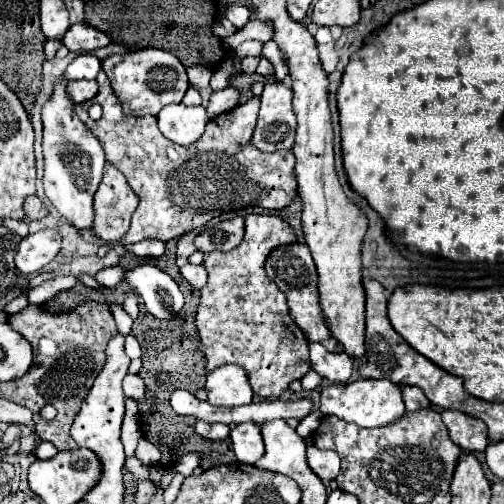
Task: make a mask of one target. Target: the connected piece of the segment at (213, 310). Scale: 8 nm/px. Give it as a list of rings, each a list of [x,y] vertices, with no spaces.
[[[251,213],[251,215],[245,215],[245,237],[233,251],[205,253],[205,269],[209,273],[209,281],[201,289],[201,303],[195,315],[199,349],[207,359],[205,367],[207,371],[213,371],[227,363],[235,363],[243,367],[247,371],[253,391],[263,397],[281,395],[283,391],[287,391],[291,381],[303,379],[303,375],[311,369],[307,337],[287,313],[285,295],[277,287],[273,287],[271,279],[265,275],[265,269],[263,269],[263,263],[269,257],[271,249],[293,243],[293,241],[297,241],[297,235],[281,217]]]

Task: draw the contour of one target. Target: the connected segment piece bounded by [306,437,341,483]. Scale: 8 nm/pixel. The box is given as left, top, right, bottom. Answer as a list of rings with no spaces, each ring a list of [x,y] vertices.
[[[311,437],[308,438],[306,446],[306,457],[309,467],[313,469],[313,473],[323,481],[329,483],[333,481],[340,472],[341,460],[337,453],[332,450],[320,450],[313,445]]]

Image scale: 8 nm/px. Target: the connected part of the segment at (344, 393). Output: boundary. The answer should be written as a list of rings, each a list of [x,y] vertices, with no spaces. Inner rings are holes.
[[[361,379],[347,385],[329,385],[321,391],[321,409],[325,415],[337,415],[359,427],[383,427],[407,413],[401,387],[389,379]]]

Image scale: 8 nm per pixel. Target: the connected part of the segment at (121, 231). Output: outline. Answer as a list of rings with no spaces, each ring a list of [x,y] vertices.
[[[107,163],[95,193],[93,233],[103,241],[119,241],[127,233],[137,205],[139,199],[127,185],[123,173]]]

